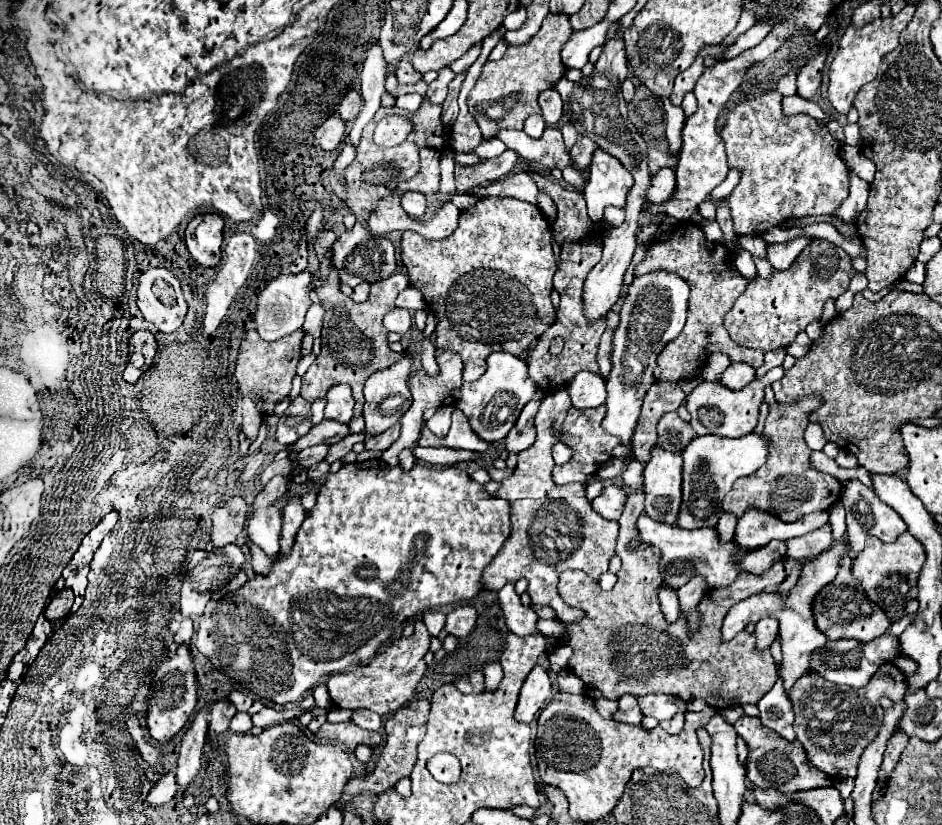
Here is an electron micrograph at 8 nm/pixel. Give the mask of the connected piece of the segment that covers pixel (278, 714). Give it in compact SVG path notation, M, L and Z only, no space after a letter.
M264 707L260 713L252 715L252 723L254 723L256 727L266 729L266 727L276 725L276 723L280 723L280 721L288 721L288 719L292 717L292 713L296 713L296 711L276 711L276 709Z

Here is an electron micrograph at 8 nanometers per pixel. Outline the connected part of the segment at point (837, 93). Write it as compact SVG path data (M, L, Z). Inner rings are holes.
M906 5L898 15L890 17L890 19L876 19L862 29L854 29L854 27L846 29L846 33L840 39L840 49L830 67L830 87L828 87L830 103L838 113L846 115L850 111L852 101L854 101L856 93L860 91L860 87L870 83L876 77L882 57L896 49L900 31L910 23L914 9L916 9L914 5Z

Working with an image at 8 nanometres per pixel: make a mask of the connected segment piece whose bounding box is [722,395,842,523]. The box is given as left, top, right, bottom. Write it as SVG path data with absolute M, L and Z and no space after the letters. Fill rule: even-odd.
M806 395L790 405L776 403L768 411L762 431L762 435L768 439L768 461L756 473L742 477L734 483L732 491L722 501L724 513L732 513L736 519L740 519L740 515L744 515L744 511L752 507L756 511L772 513L784 523L794 523L808 513L830 509L840 499L842 485L834 477L810 467L812 451L802 439L802 433L808 425L808 415L820 405L820 395Z

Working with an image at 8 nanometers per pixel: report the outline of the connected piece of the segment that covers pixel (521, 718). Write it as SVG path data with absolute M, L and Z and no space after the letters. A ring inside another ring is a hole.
M536 665L522 685L518 705L514 711L514 719L518 723L532 723L536 713L546 705L548 697L550 697L548 673L546 669Z

